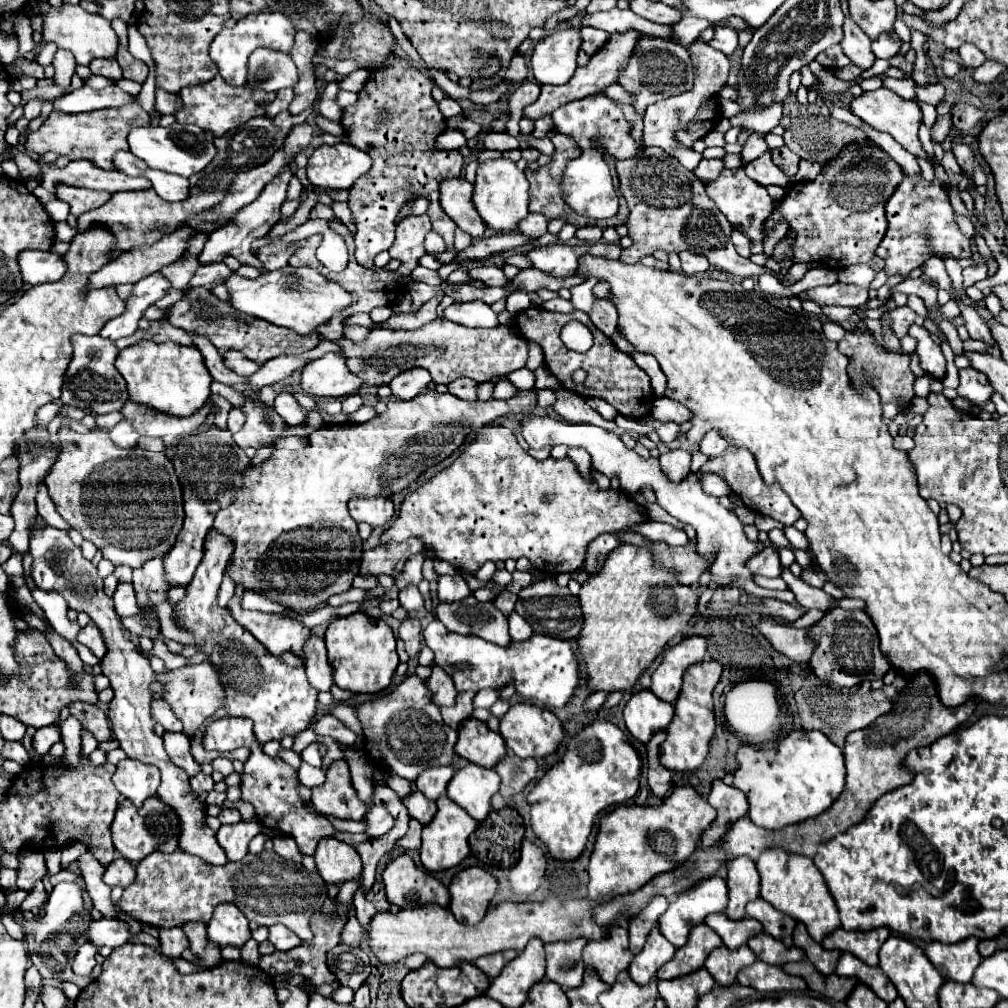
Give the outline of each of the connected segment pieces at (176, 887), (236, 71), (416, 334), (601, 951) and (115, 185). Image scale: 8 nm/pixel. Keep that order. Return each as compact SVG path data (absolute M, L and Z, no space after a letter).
M264 850L254 856L248 854L240 862L226 862L224 866L208 866L186 852L154 852L136 866L136 880L120 898L120 908L132 918L152 924L156 928L174 928L184 922L204 922L212 918L212 910L222 902L234 902L248 920L260 926L284 924L300 940L312 938L310 916L322 910L328 898L326 882L318 872L308 872L302 864L284 860L274 850Z
M262 10L256 14L248 14L242 20L236 22L234 28L224 28L210 44L210 58L218 66L218 74L230 84L230 86L244 86L248 82L248 56L256 48L270 48L270 50L280 50L284 54L290 54L294 46L294 34L296 28L284 14L280 12L270 12Z
M444 318L406 332L406 330L388 330L376 328L370 330L368 338L360 344L354 344L346 338L338 340L346 358L356 358L356 374L374 386L388 384L398 372L422 366L432 374L434 384L450 384L460 376L468 376L476 382L488 382L494 376L506 376L525 366L528 357L528 342L520 338L508 326L496 328L464 328L454 326Z
M612 926L606 940L586 944L582 958L586 966L592 966L600 974L600 978L612 986L618 972L626 970L634 958L628 950L628 930Z
M36 158L42 174L42 186L52 190L54 184L64 182L78 188L88 190L104 190L104 192L122 192L122 190L144 190L150 188L150 182L144 178L132 178L116 170L100 170L86 160L72 160L68 166L58 168L56 164L46 164L42 158Z

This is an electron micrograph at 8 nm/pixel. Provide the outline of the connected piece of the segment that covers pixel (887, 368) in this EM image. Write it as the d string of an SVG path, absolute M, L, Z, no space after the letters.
M846 332L846 336L838 342L838 350L850 360L848 364L848 376L854 388L874 388L880 394L880 402L886 408L892 408L890 412L886 412L888 418L894 418L896 412L894 410L904 410L910 406L912 398L914 398L914 380L916 376L910 370L910 356L906 354L898 354L898 352L888 352L888 350L880 350L874 346L874 338L872 334L854 334L854 332Z

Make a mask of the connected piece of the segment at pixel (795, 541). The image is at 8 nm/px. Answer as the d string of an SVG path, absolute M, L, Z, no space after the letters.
M784 526L784 534L786 534L786 538L790 540L790 544L792 544L794 548L808 550L808 540L806 540L804 532L798 532L794 526Z

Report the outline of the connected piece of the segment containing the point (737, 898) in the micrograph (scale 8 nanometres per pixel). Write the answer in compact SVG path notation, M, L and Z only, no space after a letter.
M732 858L726 864L728 868L728 890L730 902L726 908L726 916L732 920L740 920L746 916L746 904L758 898L760 878L756 864L750 858Z

